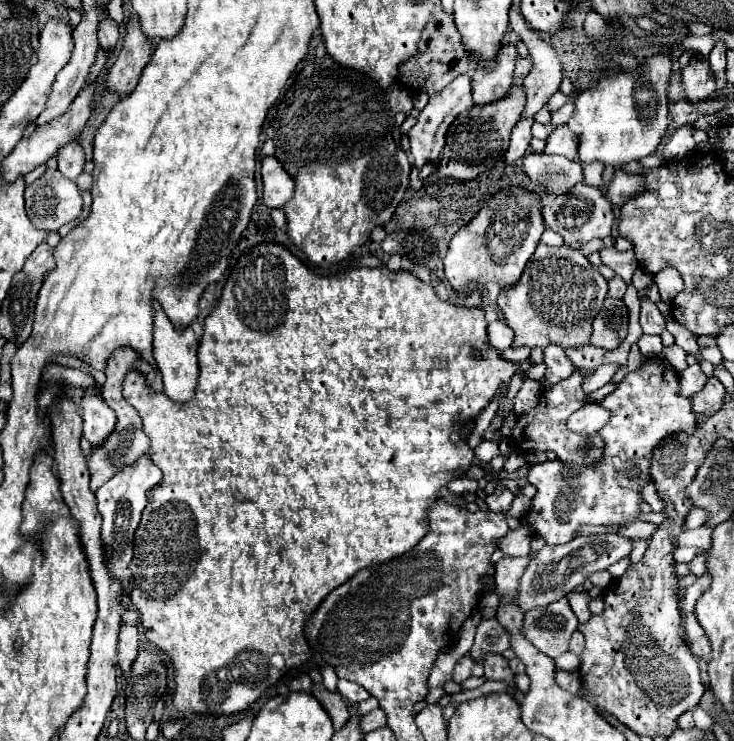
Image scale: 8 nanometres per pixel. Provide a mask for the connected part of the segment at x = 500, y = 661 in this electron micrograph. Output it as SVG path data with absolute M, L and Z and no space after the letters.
M486 655L484 657L484 677L492 681L502 681L514 687L514 673L508 667L508 661L502 655Z

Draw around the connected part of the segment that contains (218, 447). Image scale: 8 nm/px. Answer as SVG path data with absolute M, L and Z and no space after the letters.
M262 243L262 245L256 245L256 247L248 249L238 259L236 267L228 275L228 281L224 285L224 291L222 291L218 307L204 321L204 335L202 335L202 343L200 343L200 349L198 349L200 377L198 377L196 397L190 403L178 405L178 403L170 401L164 393L154 393L152 389L146 387L144 377L140 373L136 373L136 371L130 371L126 375L124 389L122 389L124 399L140 413L144 431L150 437L150 443L152 443L148 453L150 453L152 461L164 473L162 481L152 489L152 501L148 501L146 509L142 511L142 519L140 519L138 529L136 529L134 561L130 563L130 573L132 573L130 601L132 601L134 609L140 613L140 621L142 621L142 627L144 627L148 643L156 645L160 651L164 651L170 657L168 661L170 661L170 665L174 669L174 683L176 683L176 687L172 691L172 703L170 703L172 711L174 709L178 709L178 711L192 711L192 713L214 715L214 717L220 717L220 715L228 717L228 715L236 715L236 713L246 711L266 691L266 685L272 683L270 671L274 671L274 667L268 661L270 661L270 657L274 653L284 655L288 667L298 667L298 665L304 665L304 663L308 663L312 659L312 653L310 653L310 647L308 647L308 641L306 641L306 635L304 635L304 627L306 627L306 621L310 621L314 609L318 609L318 605L324 601L324 597L330 591L334 591L338 585L342 585L342 581L348 581L354 573L358 573L358 569L374 567L374 565L378 565L382 561L390 561L390 557L400 557L402 553L406 553L406 549L412 549L414 545L418 545L418 541L426 535L426 513L428 513L430 505L434 501L438 501L438 491L444 489L450 481L464 477L466 471L470 469L472 461L474 461L474 449L468 447L466 439L462 437L462 429L470 423L470 418L475 417L477 419L481 411L489 404L490 401L488 399L494 399L496 393L500 391L500 387L504 383L510 383L512 375L520 371L520 365L504 361L498 355L498 351L494 351L492 347L486 345L486 325L488 323L486 323L486 317L484 317L484 309L480 309L480 307L466 309L466 307L456 307L456 305L448 303L448 301L442 301L428 283L422 283L420 279L416 279L414 275L410 275L406 271L392 273L386 267L374 267L374 269L362 267L362 269L352 269L352 271L340 273L340 275L316 275L300 259L296 259L288 249L284 249L280 245L274 245L274 243Z

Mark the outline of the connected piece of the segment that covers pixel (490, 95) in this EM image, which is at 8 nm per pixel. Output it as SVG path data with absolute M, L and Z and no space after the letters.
M502 45L498 53L498 65L494 71L482 71L480 67L472 73L472 97L476 105L484 105L508 94L514 75L518 53L514 45Z

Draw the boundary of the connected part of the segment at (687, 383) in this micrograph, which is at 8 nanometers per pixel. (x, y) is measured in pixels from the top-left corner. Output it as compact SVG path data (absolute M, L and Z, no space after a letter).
M690 365L688 369L684 369L680 383L682 395L694 395L702 389L702 385L706 385L706 375L702 373L700 365Z

